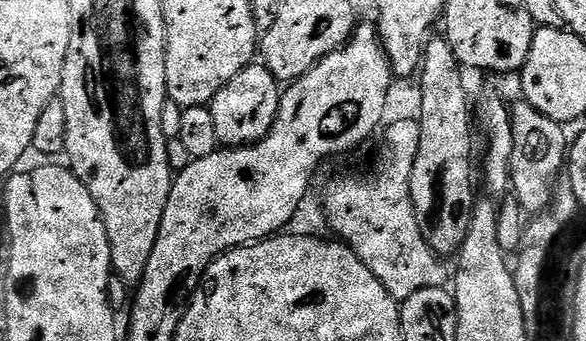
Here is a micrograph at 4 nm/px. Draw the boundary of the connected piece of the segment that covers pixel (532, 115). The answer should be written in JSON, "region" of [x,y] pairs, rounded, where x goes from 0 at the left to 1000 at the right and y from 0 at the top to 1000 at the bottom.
{"region":[[[894,293],[872,311],[875,364],[875,469],[872,472],[872,557],[889,610],[906,633],[925,630],[940,604],[951,554],[947,519],[959,513],[968,472],[971,393],[962,372],[927,337]]]}

